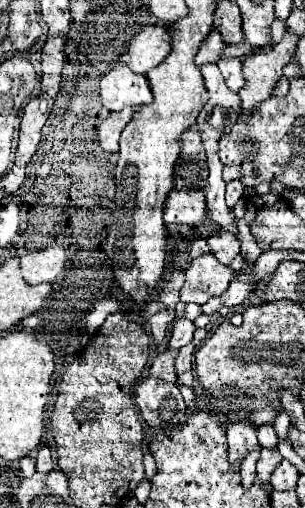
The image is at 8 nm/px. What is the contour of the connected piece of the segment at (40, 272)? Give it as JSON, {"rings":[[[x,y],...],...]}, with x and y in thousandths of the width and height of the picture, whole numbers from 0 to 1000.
{"rings":[[[200,484],[148,488],[128,496],[75,496],[62,504],[75,551],[89,559],[174,559],[213,524],[213,492]]]}

